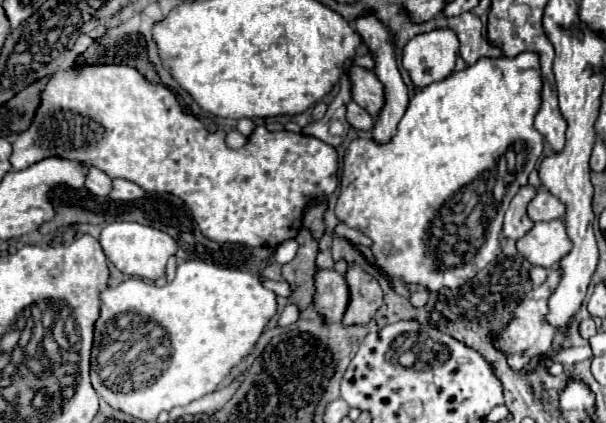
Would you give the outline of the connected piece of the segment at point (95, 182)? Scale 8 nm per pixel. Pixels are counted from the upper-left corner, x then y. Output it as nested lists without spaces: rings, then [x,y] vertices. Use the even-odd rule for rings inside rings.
[[[88,168],[84,186],[96,196],[108,196],[108,192],[112,190],[112,178],[108,178],[108,174],[104,174],[102,170]]]

